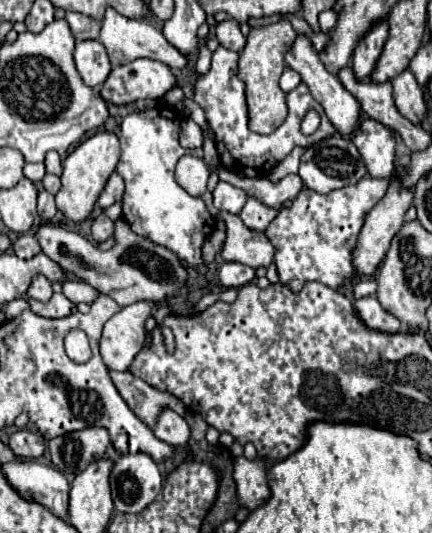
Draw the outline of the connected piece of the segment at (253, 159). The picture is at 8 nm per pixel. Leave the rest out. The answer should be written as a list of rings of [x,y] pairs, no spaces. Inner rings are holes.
[[[217,47],[217,51],[213,53],[213,61],[211,61],[211,69],[207,75],[199,77],[195,83],[195,97],[193,101],[197,101],[197,105],[201,105],[201,109],[207,115],[207,121],[215,133],[215,145],[219,151],[219,159],[221,165],[241,177],[263,177],[267,175],[293,147],[309,147],[325,137],[331,137],[335,133],[331,121],[325,117],[325,111],[321,109],[321,105],[311,99],[311,93],[305,85],[299,85],[297,89],[287,93],[287,107],[289,107],[289,115],[287,119],[279,125],[279,129],[275,129],[275,133],[271,135],[259,135],[253,133],[247,125],[247,103],[245,103],[245,93],[243,93],[243,83],[237,77],[237,53],[229,51],[225,47]],[[309,109],[317,109],[321,115],[321,125],[313,135],[301,135],[299,133],[299,123],[303,119],[303,115]]]

